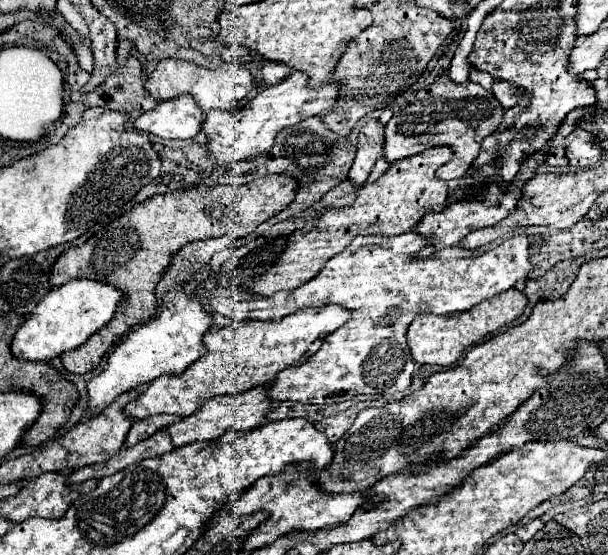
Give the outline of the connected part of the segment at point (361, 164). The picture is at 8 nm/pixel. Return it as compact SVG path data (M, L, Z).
M369 121L365 127L361 127L357 157L349 169L349 179L355 185L363 185L367 181L375 161L383 155L383 143L383 125L379 125L379 121Z

